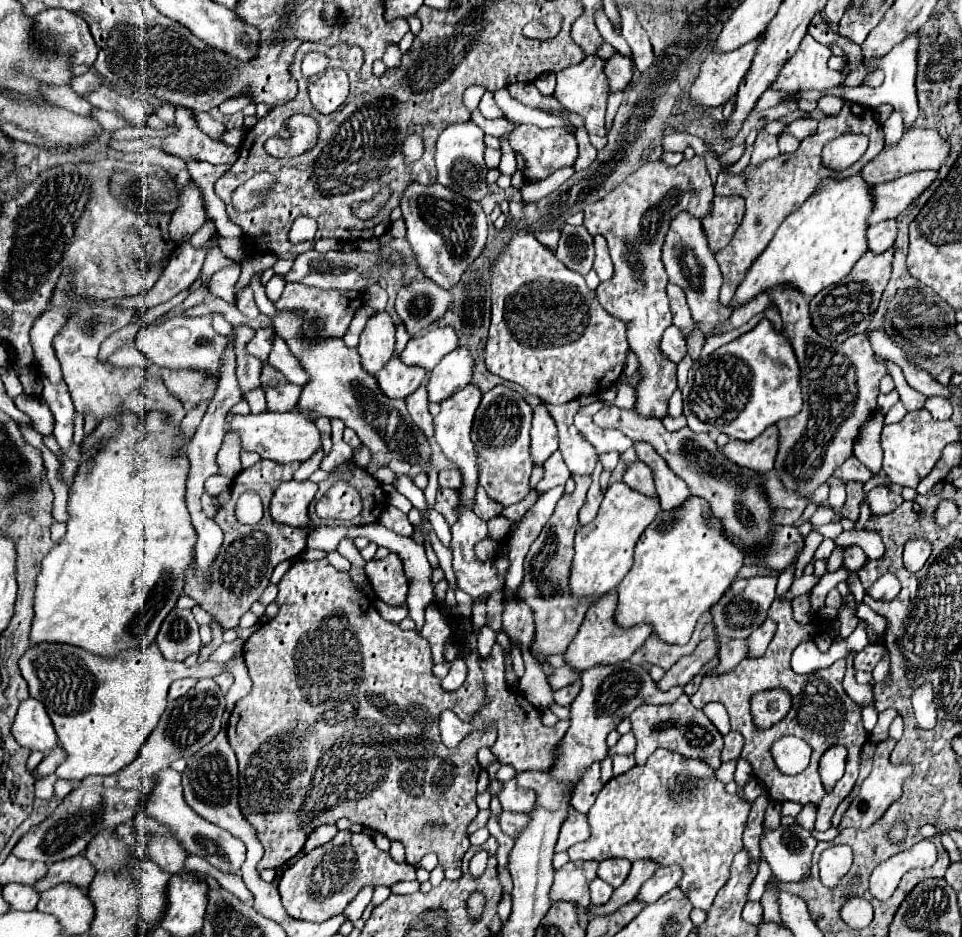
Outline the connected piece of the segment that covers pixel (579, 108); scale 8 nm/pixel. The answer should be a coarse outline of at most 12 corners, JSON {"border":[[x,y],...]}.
{"border":[[603,60],[557,72],[553,96],[583,118],[589,134],[605,134],[607,76]]}

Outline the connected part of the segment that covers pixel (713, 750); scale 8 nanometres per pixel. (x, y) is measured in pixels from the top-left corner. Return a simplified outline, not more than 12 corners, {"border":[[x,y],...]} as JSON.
{"border":[[683,694],[631,712],[637,764],[657,748],[721,766],[723,736]]}

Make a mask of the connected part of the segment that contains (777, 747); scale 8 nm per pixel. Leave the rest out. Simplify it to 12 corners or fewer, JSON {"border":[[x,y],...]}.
{"border":[[783,736],[771,756],[783,774],[795,776],[809,766],[811,746]]}

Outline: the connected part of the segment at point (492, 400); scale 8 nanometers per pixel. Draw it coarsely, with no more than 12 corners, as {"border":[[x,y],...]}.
{"border":[[495,386],[475,412],[479,484],[509,506],[529,494],[533,410]]}

